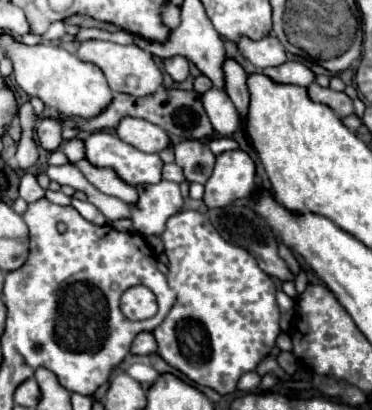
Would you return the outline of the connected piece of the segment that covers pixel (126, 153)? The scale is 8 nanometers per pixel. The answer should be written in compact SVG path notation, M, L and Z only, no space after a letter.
M94 132L86 138L86 158L94 166L110 166L116 174L136 186L136 184L156 184L162 180L162 166L158 154L146 154L120 138L114 132Z

